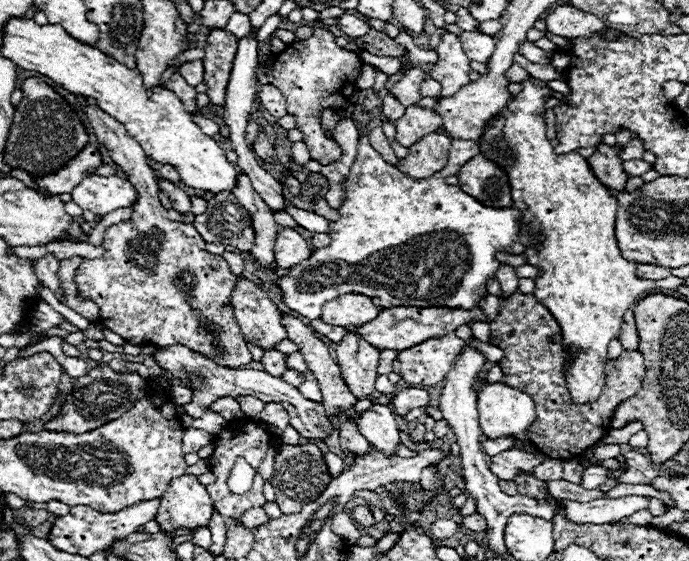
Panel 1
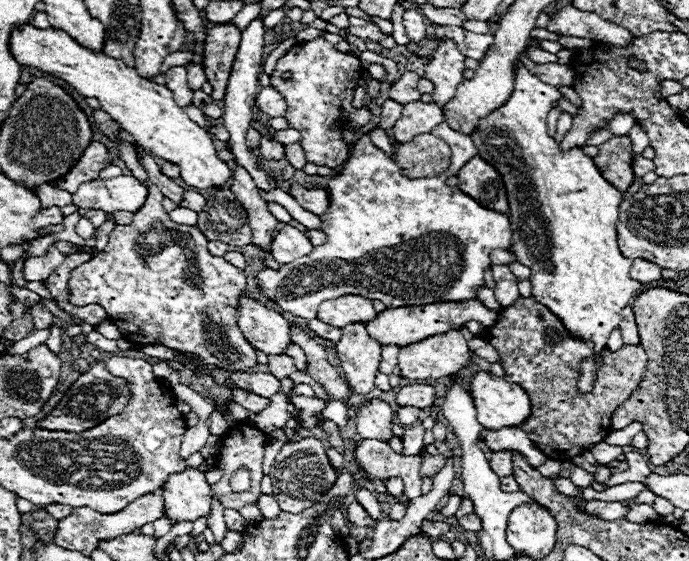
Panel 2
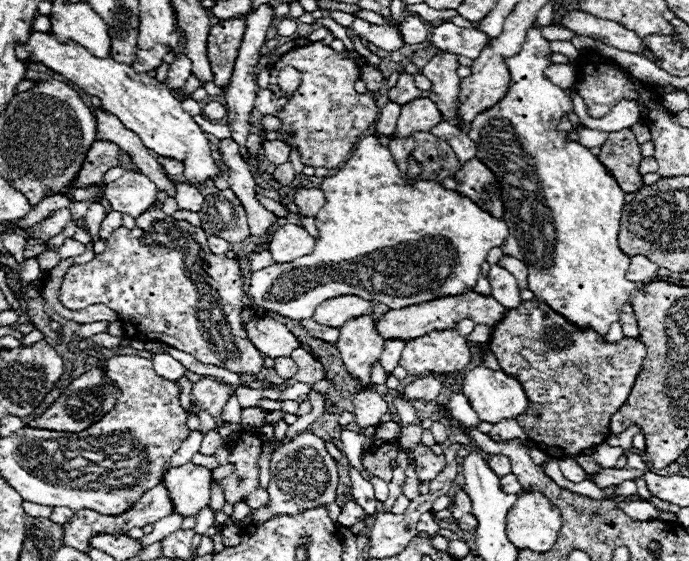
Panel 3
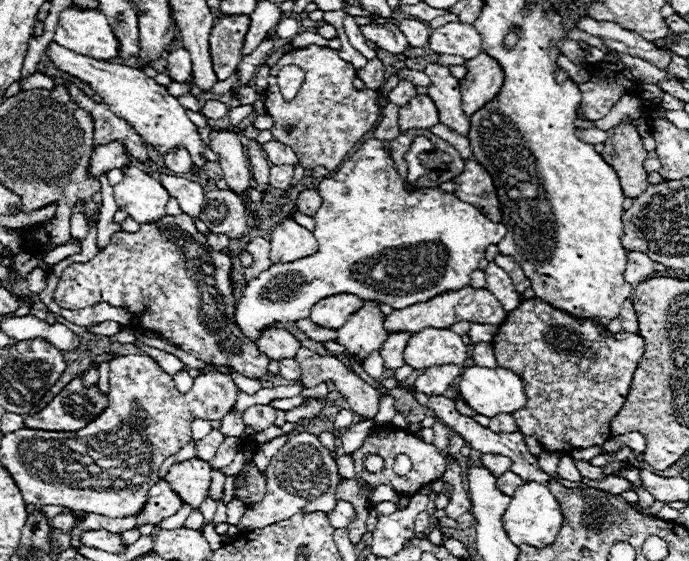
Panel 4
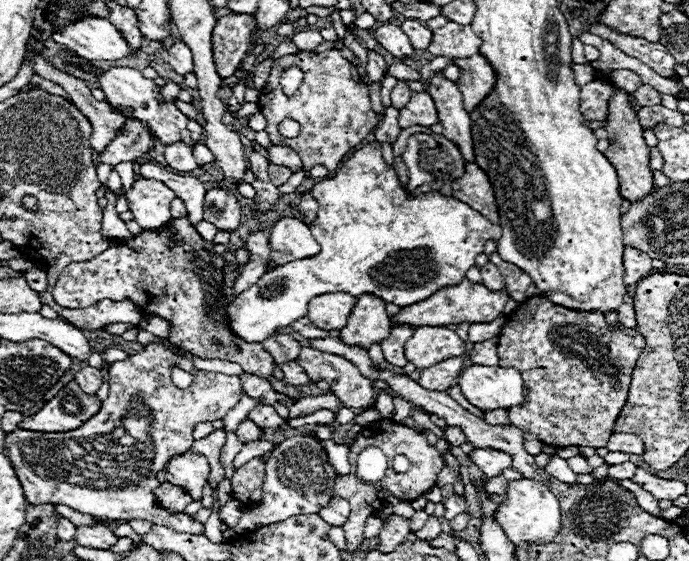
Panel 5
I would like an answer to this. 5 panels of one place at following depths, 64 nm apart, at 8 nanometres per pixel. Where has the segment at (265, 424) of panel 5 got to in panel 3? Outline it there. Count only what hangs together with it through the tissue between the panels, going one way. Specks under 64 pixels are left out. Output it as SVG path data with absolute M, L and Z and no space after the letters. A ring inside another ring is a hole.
M242 408L242 426L244 430L260 430L264 426L264 418L266 418L266 410L262 408Z

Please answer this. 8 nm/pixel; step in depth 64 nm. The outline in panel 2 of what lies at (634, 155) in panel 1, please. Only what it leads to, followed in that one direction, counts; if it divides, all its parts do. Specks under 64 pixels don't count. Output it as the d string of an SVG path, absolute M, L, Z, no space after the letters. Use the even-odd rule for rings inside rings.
M634 125L629 132L632 142L632 152L635 156L641 155L646 147L649 146L647 134L639 125Z

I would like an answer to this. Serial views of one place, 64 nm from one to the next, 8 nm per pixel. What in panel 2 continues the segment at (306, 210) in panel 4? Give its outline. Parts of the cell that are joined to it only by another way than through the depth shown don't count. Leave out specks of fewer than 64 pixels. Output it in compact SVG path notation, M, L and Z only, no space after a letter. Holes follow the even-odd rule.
M292 184L290 186L290 194L296 198L296 202L304 210L308 210L308 212L312 212L316 216L324 214L326 208L328 208L328 204L330 204L328 202L328 194L324 190L306 190L300 184Z

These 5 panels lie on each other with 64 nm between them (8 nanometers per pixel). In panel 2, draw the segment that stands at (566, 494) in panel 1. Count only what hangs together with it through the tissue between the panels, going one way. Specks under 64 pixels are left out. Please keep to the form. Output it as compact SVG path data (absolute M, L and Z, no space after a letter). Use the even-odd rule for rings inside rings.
M566 478L554 480L554 486L556 486L556 490L558 490L558 492L562 492L562 494L568 494L568 496L576 496L576 498L582 498L582 496L580 496L580 492L576 490L576 486L574 486L570 480L566 480Z

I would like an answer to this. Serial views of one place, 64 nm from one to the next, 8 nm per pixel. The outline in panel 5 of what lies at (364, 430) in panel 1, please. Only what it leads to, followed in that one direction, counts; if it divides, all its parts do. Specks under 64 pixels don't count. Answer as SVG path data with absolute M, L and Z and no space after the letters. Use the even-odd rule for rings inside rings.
M302 348L298 364L310 374L310 380L316 384L318 380L326 380L330 390L340 398L348 408L370 408L374 404L374 386L372 380L364 378L358 368L336 354L326 354L314 348Z

